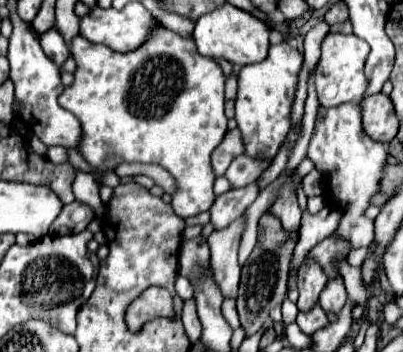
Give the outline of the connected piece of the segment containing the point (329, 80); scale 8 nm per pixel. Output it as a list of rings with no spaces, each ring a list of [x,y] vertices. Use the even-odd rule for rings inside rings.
[[[328,33],[322,41],[322,57],[318,61],[318,69],[314,75],[314,85],[318,93],[318,101],[322,107],[336,107],[348,101],[360,101],[366,93],[368,81],[364,75],[364,63],[368,57],[368,43],[356,35]],[[322,65],[322,71],[320,71]]]

